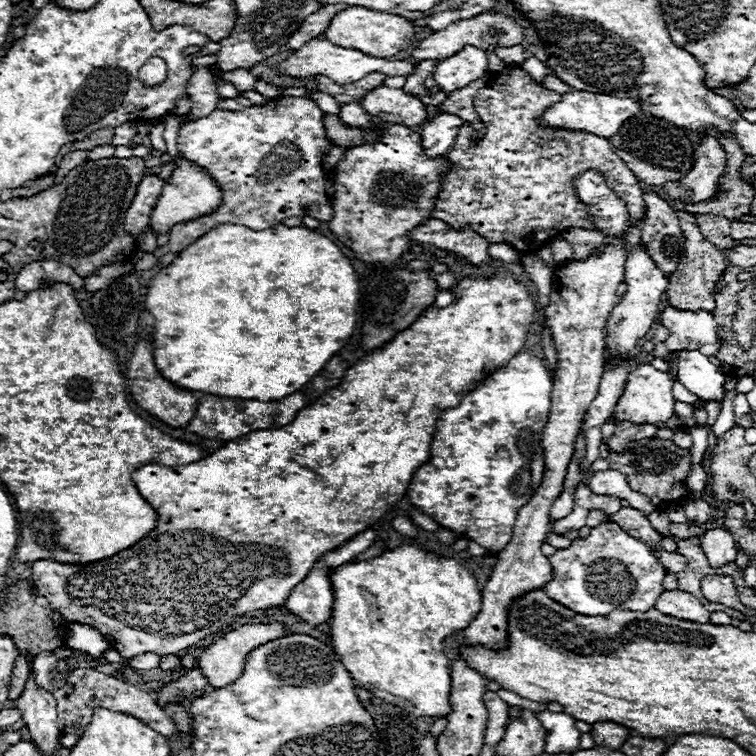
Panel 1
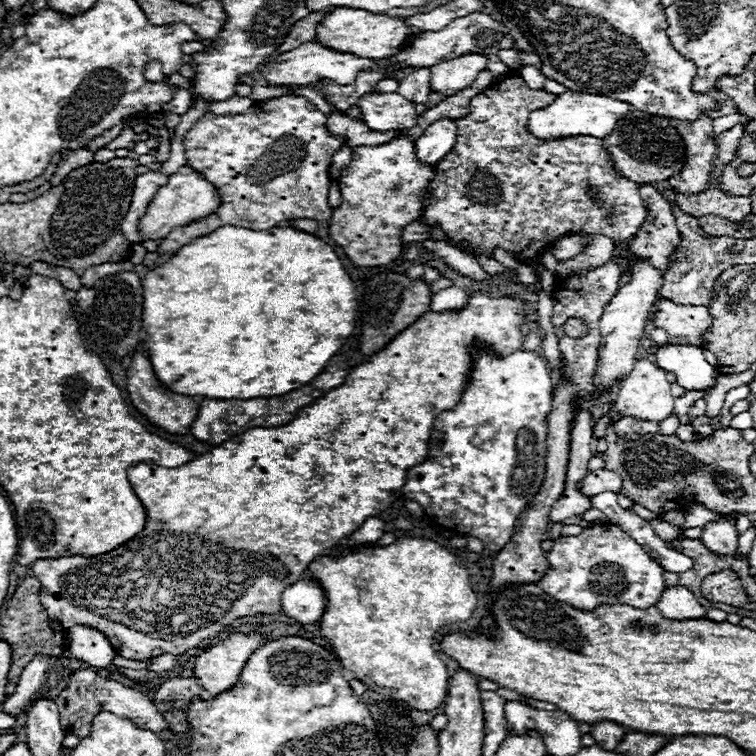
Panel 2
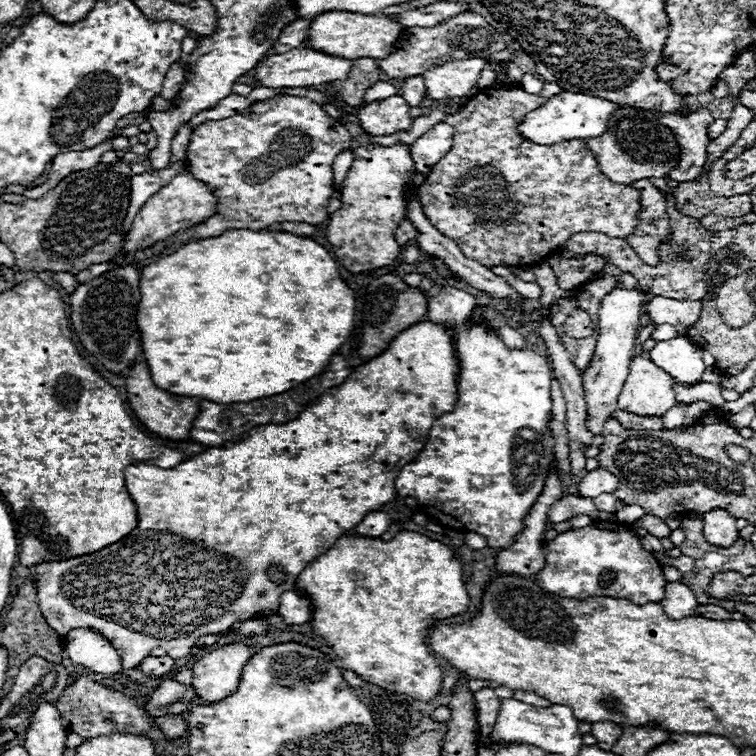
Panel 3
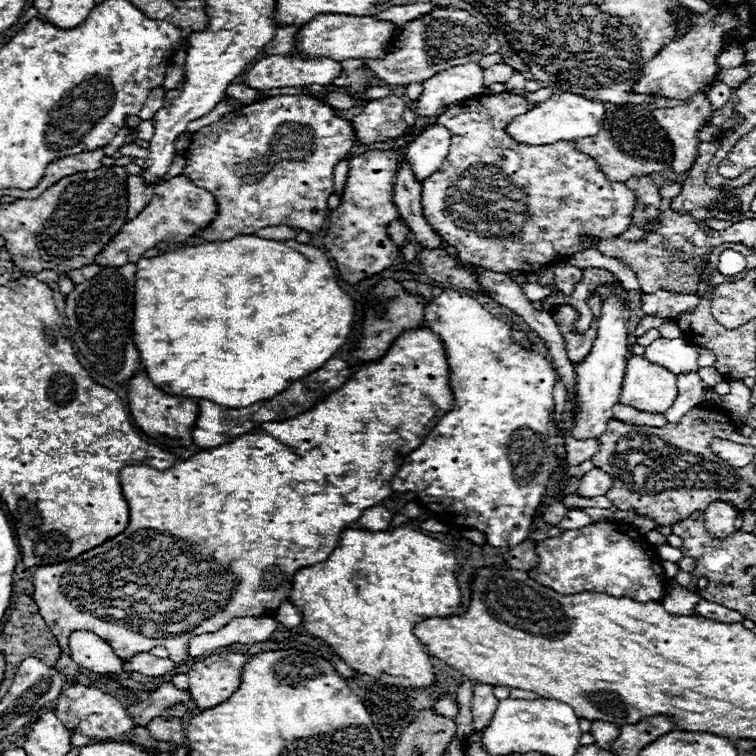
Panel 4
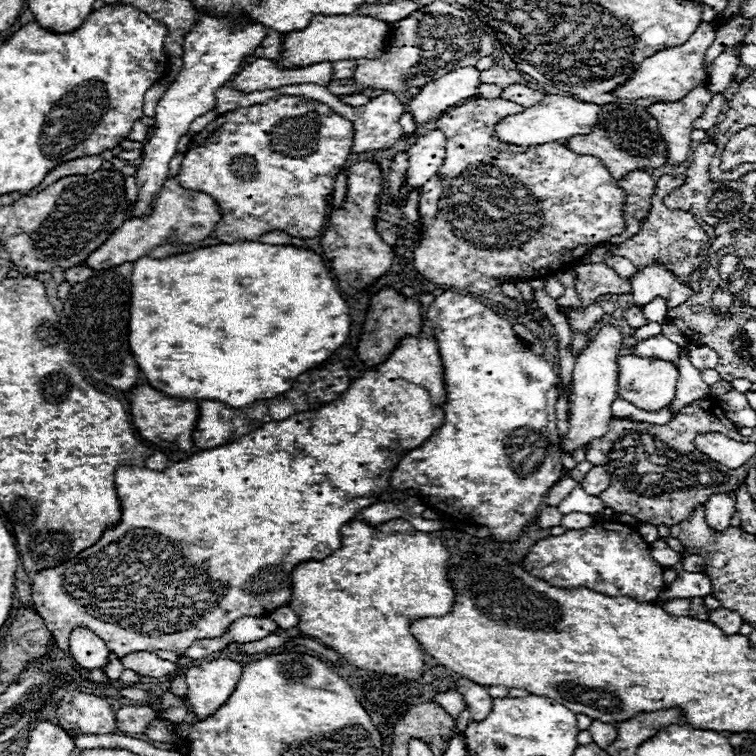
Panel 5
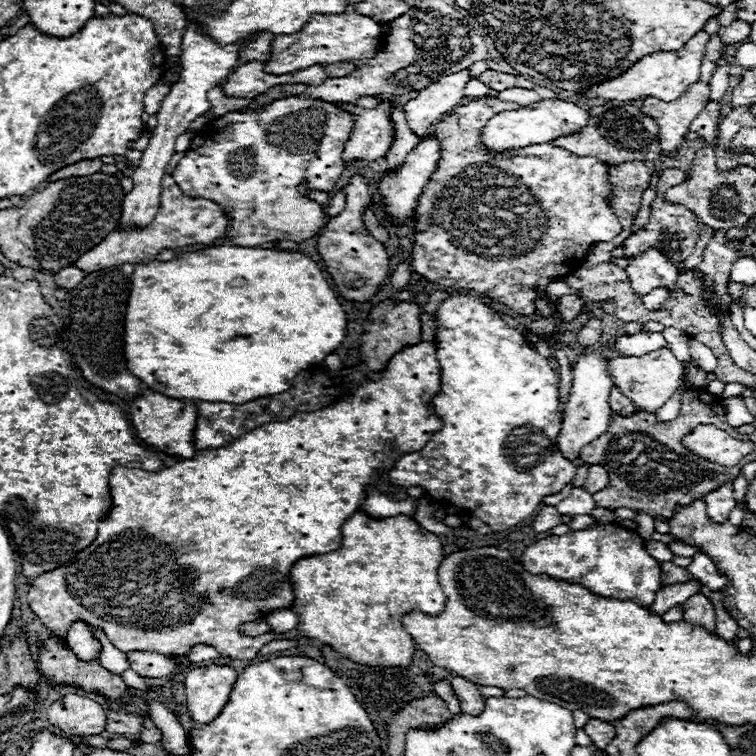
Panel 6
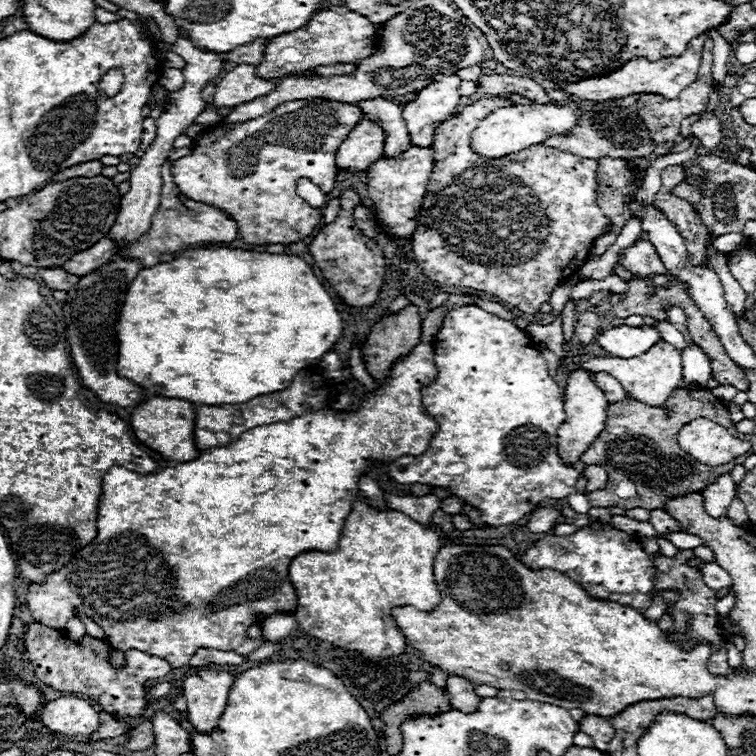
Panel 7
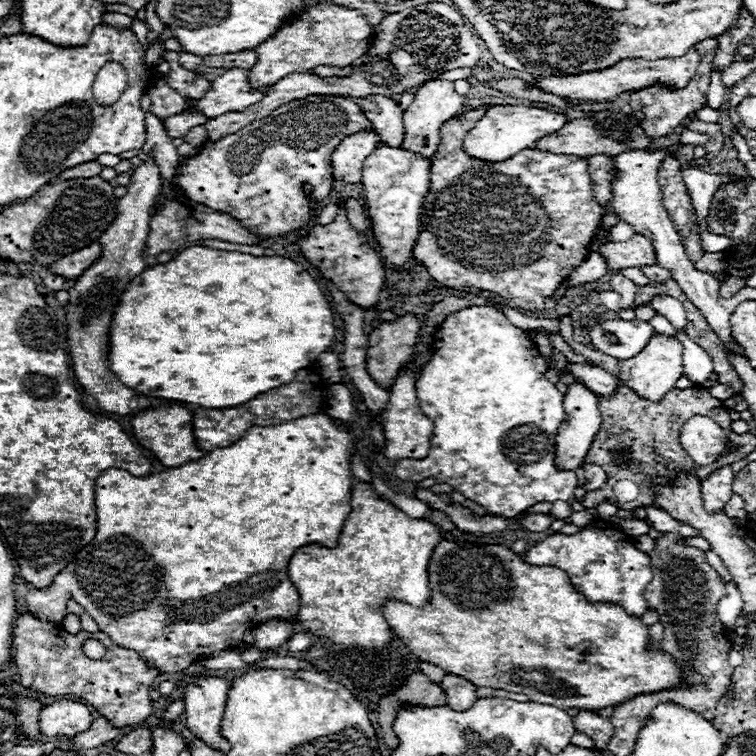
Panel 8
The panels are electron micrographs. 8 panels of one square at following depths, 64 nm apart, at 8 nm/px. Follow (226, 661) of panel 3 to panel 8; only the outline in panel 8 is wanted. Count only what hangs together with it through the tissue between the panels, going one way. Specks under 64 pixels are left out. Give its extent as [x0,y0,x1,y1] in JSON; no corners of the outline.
[184,676,230,750]

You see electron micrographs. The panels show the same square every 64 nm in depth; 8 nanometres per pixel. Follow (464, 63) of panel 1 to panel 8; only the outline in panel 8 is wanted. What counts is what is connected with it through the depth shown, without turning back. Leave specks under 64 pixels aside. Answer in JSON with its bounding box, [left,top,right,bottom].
[404,80,464,158]

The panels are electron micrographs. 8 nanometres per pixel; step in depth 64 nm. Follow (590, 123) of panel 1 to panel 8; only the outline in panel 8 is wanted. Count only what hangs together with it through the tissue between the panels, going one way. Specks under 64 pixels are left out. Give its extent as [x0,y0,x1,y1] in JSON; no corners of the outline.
[464,106,568,160]

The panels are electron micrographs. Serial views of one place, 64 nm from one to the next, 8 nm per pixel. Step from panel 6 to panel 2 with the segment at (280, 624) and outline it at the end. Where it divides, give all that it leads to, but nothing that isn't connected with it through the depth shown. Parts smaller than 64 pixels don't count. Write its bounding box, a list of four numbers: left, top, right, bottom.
[282,578,326,624]

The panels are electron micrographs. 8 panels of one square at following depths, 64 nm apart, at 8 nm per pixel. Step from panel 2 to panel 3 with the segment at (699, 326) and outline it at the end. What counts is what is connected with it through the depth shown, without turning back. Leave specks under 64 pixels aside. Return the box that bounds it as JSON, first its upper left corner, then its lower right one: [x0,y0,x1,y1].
[646,296,702,338]

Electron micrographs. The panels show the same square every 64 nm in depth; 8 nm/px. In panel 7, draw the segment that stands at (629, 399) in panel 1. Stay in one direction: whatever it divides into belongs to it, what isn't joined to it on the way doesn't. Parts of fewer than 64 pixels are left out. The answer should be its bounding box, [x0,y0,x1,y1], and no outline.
[570,340,682,408]

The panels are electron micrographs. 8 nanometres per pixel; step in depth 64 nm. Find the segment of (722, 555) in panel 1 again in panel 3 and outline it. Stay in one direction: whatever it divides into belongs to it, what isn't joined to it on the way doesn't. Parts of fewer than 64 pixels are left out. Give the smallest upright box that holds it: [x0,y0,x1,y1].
[704,510,738,548]

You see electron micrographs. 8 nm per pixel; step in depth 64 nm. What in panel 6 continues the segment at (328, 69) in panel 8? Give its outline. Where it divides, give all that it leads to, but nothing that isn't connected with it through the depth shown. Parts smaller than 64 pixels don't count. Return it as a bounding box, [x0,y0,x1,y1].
[326,62,354,78]

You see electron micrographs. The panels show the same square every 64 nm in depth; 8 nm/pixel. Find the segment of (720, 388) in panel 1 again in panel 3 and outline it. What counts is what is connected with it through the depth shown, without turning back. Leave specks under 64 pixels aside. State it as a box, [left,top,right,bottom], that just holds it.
[650,338,708,386]

